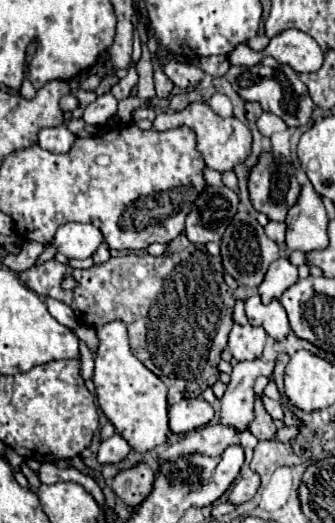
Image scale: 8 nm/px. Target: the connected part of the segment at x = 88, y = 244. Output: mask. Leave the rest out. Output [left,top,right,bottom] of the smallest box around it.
[54,222,102,258]

